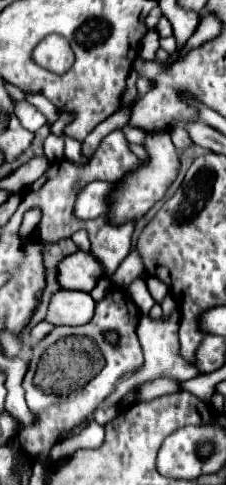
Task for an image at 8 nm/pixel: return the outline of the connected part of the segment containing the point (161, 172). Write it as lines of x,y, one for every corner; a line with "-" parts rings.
169,132
147,134
145,148
147,148
151,160
149,160
147,164
143,164
137,172
127,174
127,178
123,180
123,184
119,186
119,190
113,192
111,210
107,212
107,218
109,218
111,222
125,222
125,220
143,216
157,200
161,200
161,198
165,196
169,184
171,184
171,182
175,180
175,176
177,176
179,152
177,152
175,144
171,142
171,134
169,134

